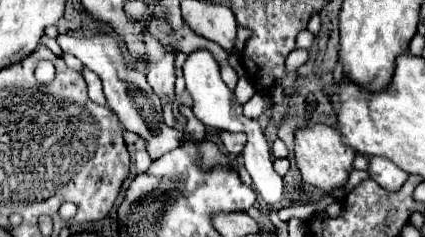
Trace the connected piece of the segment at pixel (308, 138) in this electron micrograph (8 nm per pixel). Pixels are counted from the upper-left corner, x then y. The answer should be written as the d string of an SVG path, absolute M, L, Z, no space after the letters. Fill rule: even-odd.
M323 123L311 125L311 127L303 127L295 131L295 163L297 169L303 177L305 185L313 185L325 193L331 193L337 187L343 187L349 179L349 173L353 171L353 159L355 159L355 151L347 145L341 143L341 135Z

